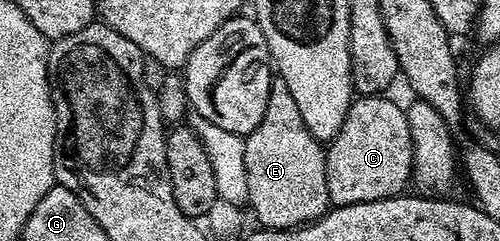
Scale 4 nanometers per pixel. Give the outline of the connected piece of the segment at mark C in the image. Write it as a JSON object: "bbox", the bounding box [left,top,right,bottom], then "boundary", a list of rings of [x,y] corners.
{"bbox":[324,95,413,206],"boundary":[[[360,95],[353,100],[338,135],[327,142],[324,154],[328,200],[333,206],[398,197],[407,190],[404,188],[413,180],[413,148],[405,110],[403,104],[391,101],[388,95]]]}

